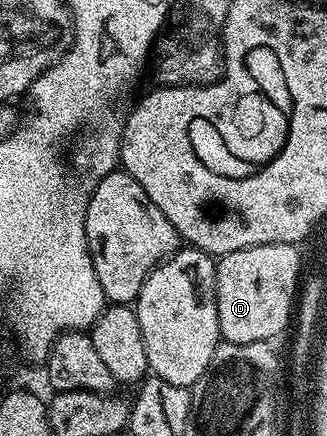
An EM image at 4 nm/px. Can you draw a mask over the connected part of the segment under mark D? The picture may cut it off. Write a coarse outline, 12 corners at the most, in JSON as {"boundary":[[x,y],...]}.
{"boundary":[[290,244],[216,262],[223,341],[289,329],[302,274]]}

